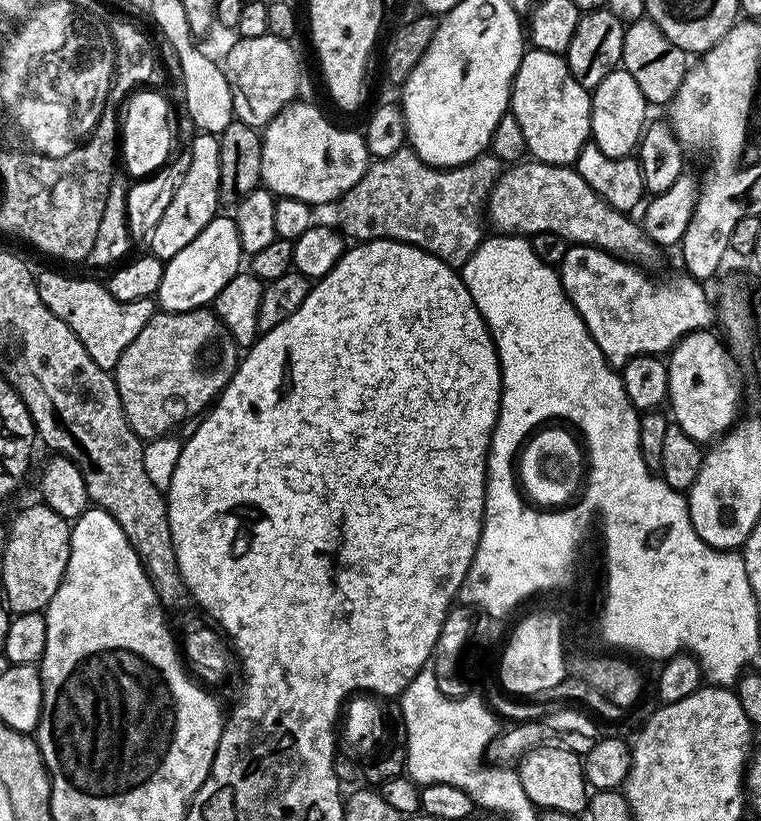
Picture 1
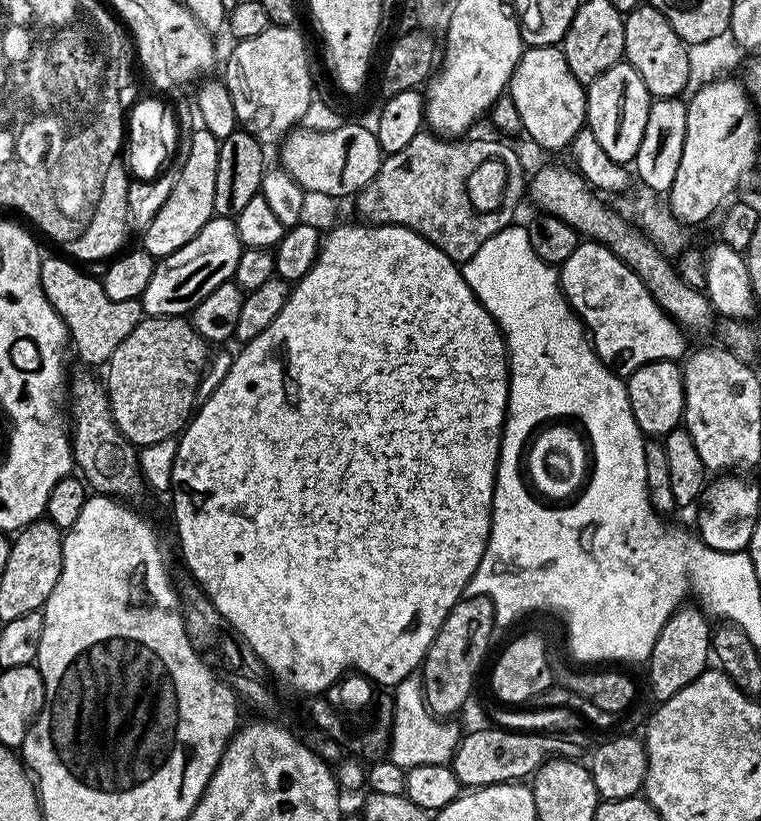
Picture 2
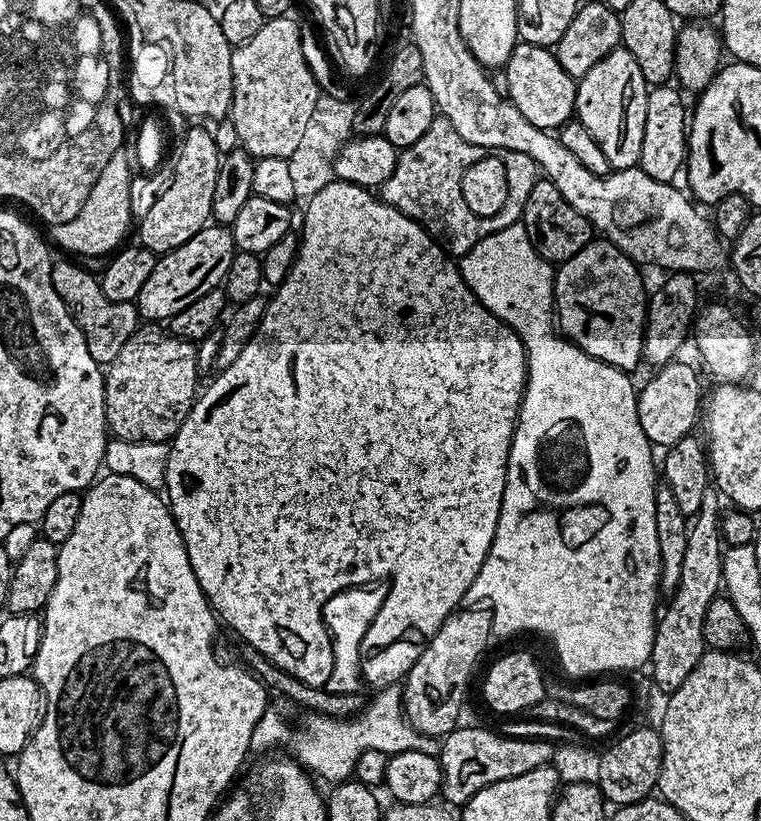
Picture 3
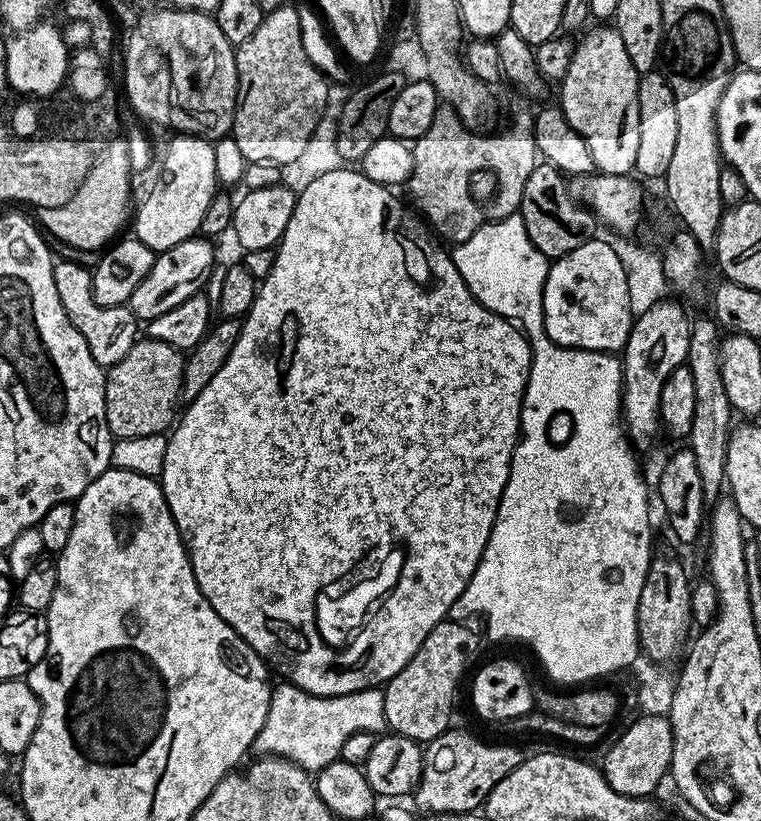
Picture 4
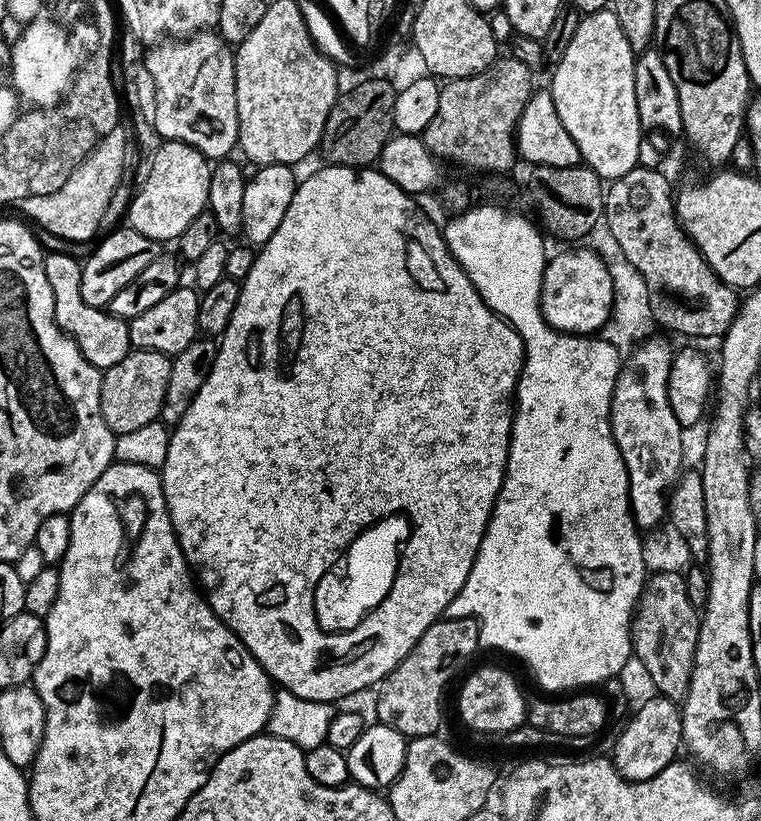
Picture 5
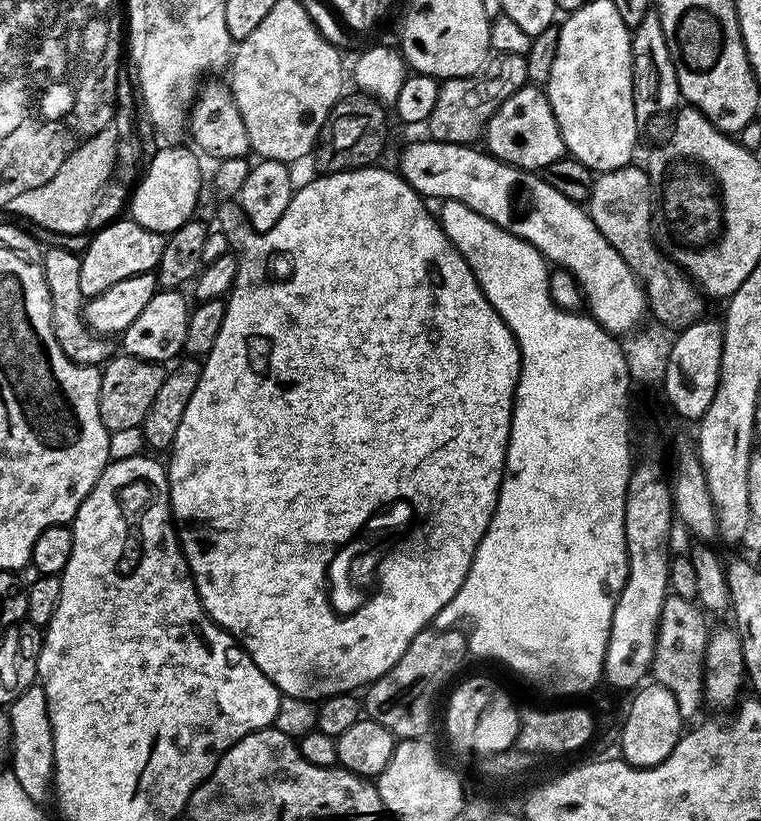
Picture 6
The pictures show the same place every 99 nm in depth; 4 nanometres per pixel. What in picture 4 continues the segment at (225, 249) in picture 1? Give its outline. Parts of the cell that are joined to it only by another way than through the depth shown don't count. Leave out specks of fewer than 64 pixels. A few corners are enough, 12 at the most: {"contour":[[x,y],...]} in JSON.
{"contour":[[193,238],[157,255],[127,307],[147,322],[201,291],[213,241]]}

